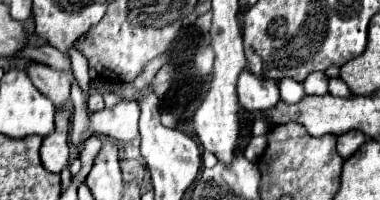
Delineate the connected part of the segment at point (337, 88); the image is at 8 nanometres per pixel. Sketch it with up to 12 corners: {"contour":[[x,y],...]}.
{"contour":[[330,79],[330,95],[352,95],[342,79]]}

